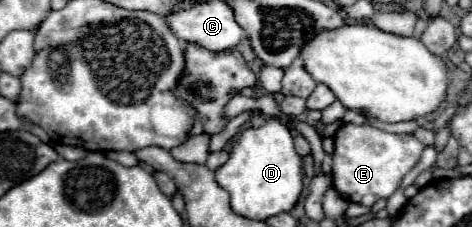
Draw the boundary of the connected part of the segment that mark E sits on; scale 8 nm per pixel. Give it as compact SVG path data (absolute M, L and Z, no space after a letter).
M343 123L335 133L333 151L333 187L341 197L371 207L379 199L389 199L403 177L415 167L425 145L415 135L395 135L371 125Z

